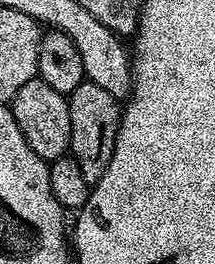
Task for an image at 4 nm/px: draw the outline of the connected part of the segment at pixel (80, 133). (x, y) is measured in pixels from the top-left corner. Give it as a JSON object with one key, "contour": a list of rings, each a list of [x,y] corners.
{"contour":[[[88,80],[81,82],[79,88],[72,90],[67,97],[71,112],[71,157],[77,161],[87,184],[92,188],[97,185],[103,172],[107,172],[107,164],[111,164],[111,152],[115,152],[123,106],[118,98],[111,96],[111,92]]]}

